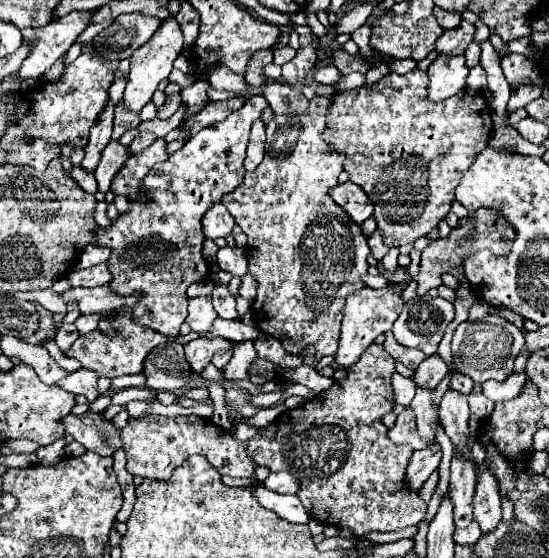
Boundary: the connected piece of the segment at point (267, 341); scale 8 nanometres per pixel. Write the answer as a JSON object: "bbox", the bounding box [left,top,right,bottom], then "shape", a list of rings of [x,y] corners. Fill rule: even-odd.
{"bbox":[254,333,304,367],"shape":[[[260,333],[256,339],[254,339],[254,349],[258,353],[258,357],[264,357],[268,361],[274,361],[282,367],[298,367],[298,365],[304,365],[302,357],[296,357],[296,355],[290,355],[284,351],[282,343],[278,339],[274,339],[272,335],[266,335],[266,333]]]}

